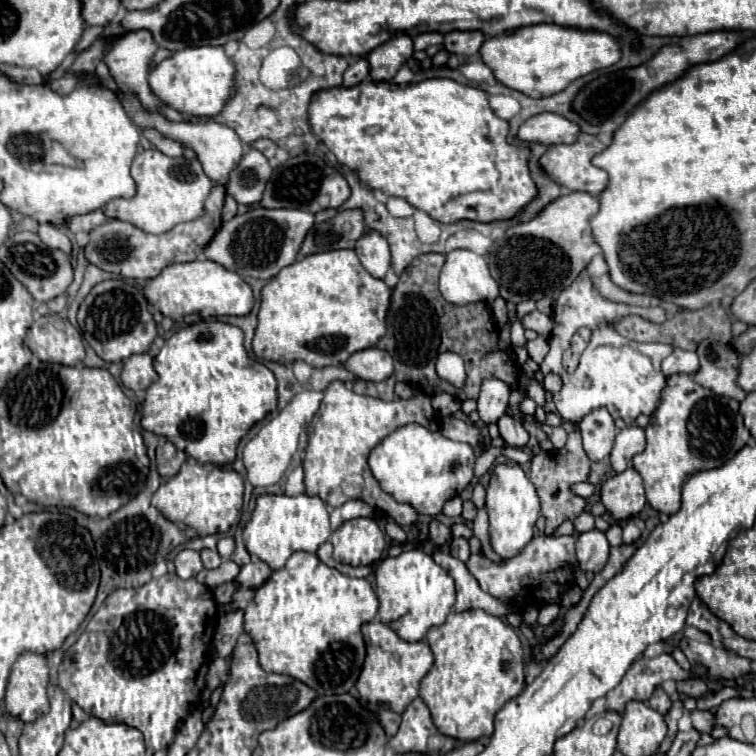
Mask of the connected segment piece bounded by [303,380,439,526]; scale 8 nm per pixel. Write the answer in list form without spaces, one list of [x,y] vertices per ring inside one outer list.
[[[341,380],[331,382],[325,390],[319,412],[315,414],[315,418],[307,428],[309,444],[303,458],[305,492],[309,496],[319,496],[323,502],[331,506],[341,506],[347,500],[363,498],[365,502],[369,502],[371,506],[393,518],[399,526],[415,524],[417,512],[413,510],[413,506],[399,504],[387,492],[383,492],[367,466],[369,452],[395,428],[411,422],[417,422],[433,432],[439,430],[439,418],[427,394],[415,394],[409,400],[395,398],[393,402],[385,402],[381,398],[355,394]]]

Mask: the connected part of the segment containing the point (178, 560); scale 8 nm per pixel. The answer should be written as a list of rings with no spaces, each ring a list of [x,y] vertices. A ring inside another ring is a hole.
[[[181,550],[177,556],[175,556],[175,572],[179,578],[187,580],[187,578],[193,578],[197,576],[201,570],[203,570],[203,562],[201,562],[201,556],[199,552],[195,550]]]

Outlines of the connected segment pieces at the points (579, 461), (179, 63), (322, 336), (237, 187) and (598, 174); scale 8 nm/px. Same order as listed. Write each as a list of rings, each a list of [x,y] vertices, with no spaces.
[[[573,430],[569,434],[567,444],[561,450],[541,450],[539,454],[533,456],[531,460],[531,472],[529,478],[535,484],[539,498],[541,498],[541,514],[547,518],[545,534],[553,534],[553,528],[557,528],[563,520],[573,520],[585,510],[585,498],[573,494],[571,486],[577,482],[591,482],[591,484],[601,484],[609,472],[609,464],[605,460],[593,462],[583,446],[581,446],[581,432]]]
[[[197,46],[175,52],[171,58],[163,60],[149,76],[149,86],[153,92],[175,110],[189,116],[217,116],[225,102],[233,96],[235,90],[235,66],[233,60],[225,54],[223,46]]]
[[[329,250],[305,256],[283,268],[263,288],[259,326],[253,338],[253,352],[259,360],[295,362],[303,360],[313,368],[343,364],[353,352],[373,348],[385,334],[385,314],[389,312],[389,294],[393,290],[379,278],[373,278],[359,262],[355,250]]]
[[[249,148],[229,174],[227,194],[235,198],[237,204],[257,204],[265,192],[269,176],[269,160],[259,150]]]
[[[579,134],[577,142],[573,144],[557,144],[551,146],[543,158],[541,158],[541,166],[549,172],[549,176],[563,188],[563,192],[589,192],[593,196],[599,196],[601,190],[605,190],[605,186],[609,184],[609,174],[597,166],[593,166],[593,156],[603,152],[607,146],[591,134]]]

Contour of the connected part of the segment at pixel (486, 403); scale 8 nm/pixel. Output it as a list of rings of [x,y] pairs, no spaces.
[[[489,378],[481,384],[481,392],[477,398],[477,412],[483,422],[497,422],[509,406],[511,388],[497,378]]]

